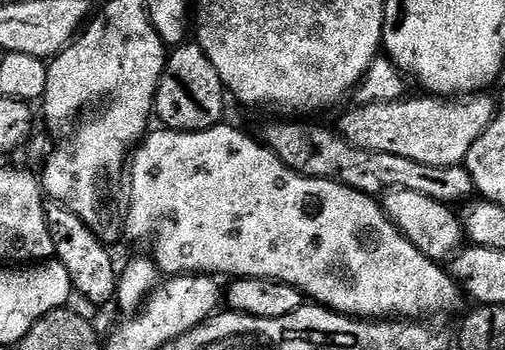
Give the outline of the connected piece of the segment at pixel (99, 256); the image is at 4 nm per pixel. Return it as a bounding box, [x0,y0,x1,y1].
[46,203,120,305]

